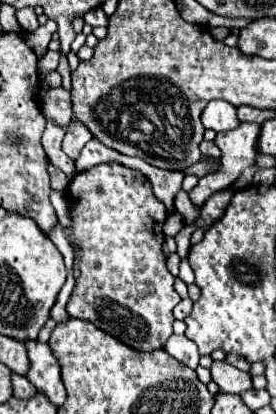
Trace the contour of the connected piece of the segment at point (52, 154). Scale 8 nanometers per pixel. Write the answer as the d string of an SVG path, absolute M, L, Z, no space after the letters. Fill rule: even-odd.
M47 119L47 127L45 127L45 131L43 131L41 145L43 145L45 153L47 153L47 159L49 159L55 167L63 169L65 175L71 175L71 173L75 171L75 163L73 163L73 161L63 153L63 149L61 149L63 135L65 135L65 129L63 129L61 125L57 125L55 121Z

